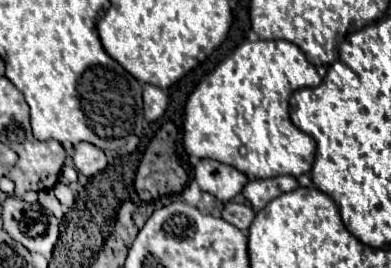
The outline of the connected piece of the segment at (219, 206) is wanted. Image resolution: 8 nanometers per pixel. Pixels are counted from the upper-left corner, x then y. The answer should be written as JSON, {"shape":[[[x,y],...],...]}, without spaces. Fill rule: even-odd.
{"shape":[[[203,193],[201,195],[201,201],[197,203],[197,209],[201,213],[209,213],[213,217],[221,217],[221,211],[223,211],[223,201],[219,201],[215,195],[211,193]]]}

